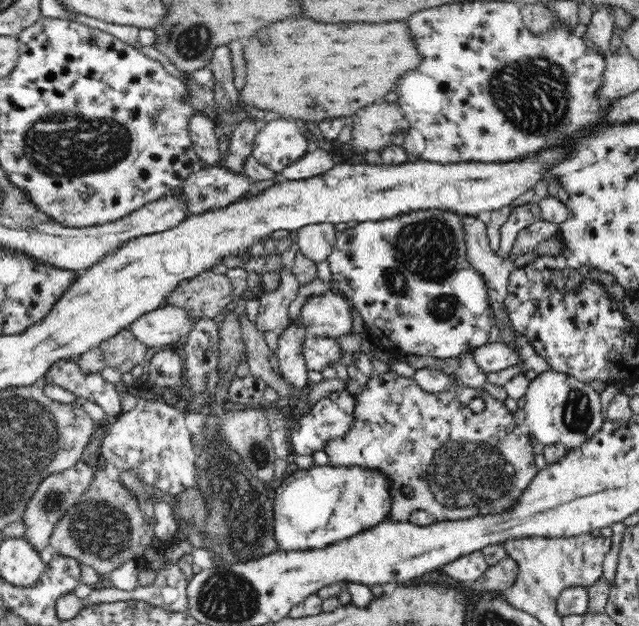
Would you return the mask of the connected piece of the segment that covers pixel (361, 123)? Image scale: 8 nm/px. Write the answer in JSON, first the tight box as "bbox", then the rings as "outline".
{"bbox":[350,102,409,153],"outline":[[[397,102],[369,105],[352,115],[353,136],[350,141],[355,153],[369,149],[379,152],[385,145],[402,146],[409,135],[409,122]]]}

